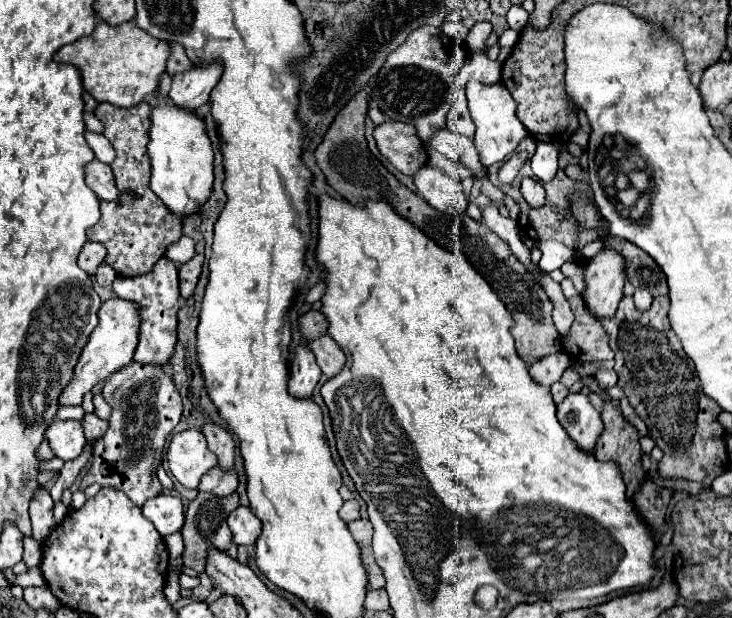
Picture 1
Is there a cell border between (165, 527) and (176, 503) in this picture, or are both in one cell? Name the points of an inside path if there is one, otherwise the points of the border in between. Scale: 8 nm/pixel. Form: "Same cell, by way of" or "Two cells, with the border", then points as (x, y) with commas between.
Same cell, by way of (174, 518)

